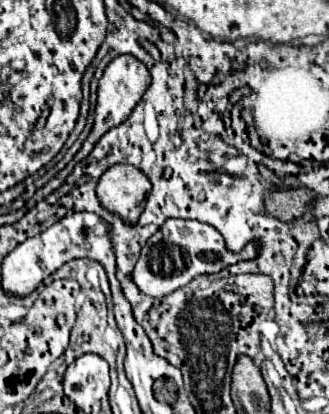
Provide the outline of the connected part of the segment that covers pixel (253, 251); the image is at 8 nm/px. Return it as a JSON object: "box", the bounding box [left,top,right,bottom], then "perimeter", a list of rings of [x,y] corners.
{"box":[134,220,258,296],"perimeter":[[[166,220],[162,224],[162,238],[158,240],[158,232],[146,242],[146,246],[142,248],[142,254],[138,258],[138,264],[134,268],[134,282],[136,286],[148,294],[148,296],[166,296],[170,292],[174,292],[176,288],[186,286],[192,278],[200,276],[200,274],[216,274],[236,262],[242,260],[254,260],[254,256],[258,256],[258,240],[252,240],[250,244],[246,244],[240,252],[230,252],[222,240],[222,234],[204,222],[198,220]]]}

